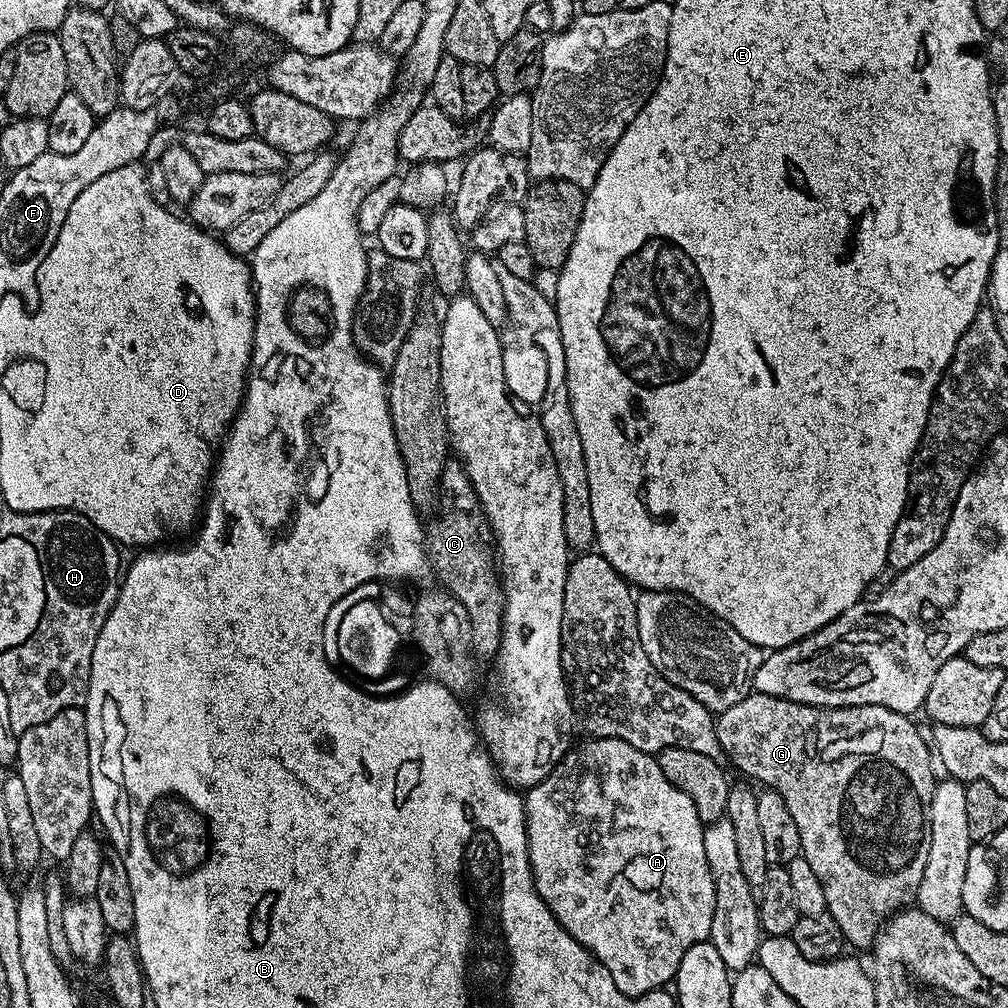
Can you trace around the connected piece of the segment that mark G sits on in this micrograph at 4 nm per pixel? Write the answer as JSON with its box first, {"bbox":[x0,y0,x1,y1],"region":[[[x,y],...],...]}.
{"bbox":[715,691,937,949],"region":[[[753,691],[751,696],[742,698],[742,702],[738,702],[738,706],[730,706],[726,711],[719,713],[715,717],[716,733],[718,734],[718,742],[720,743],[720,751],[725,757],[729,756],[732,759],[732,764],[740,772],[745,772],[748,776],[753,776],[756,780],[761,780],[764,783],[765,789],[782,794],[782,798],[786,798],[786,806],[790,809],[790,815],[794,817],[794,823],[798,825],[798,838],[800,839],[800,850],[806,858],[806,862],[810,862],[810,866],[814,869],[814,874],[818,874],[818,882],[822,882],[822,891],[826,893],[826,910],[834,918],[834,922],[838,922],[838,930],[842,930],[845,941],[849,945],[852,944],[856,948],[871,949],[876,943],[876,937],[882,927],[882,921],[885,918],[891,917],[893,914],[909,907],[915,901],[918,894],[918,886],[922,886],[922,870],[926,870],[926,854],[928,853],[928,841],[926,833],[928,830],[928,803],[932,797],[932,790],[936,787],[937,777],[932,777],[932,760],[934,764],[934,756],[930,751],[930,744],[927,739],[920,737],[920,732],[911,724],[909,717],[902,712],[894,710],[886,710],[886,706],[846,706],[845,708],[819,708],[818,706],[810,706],[809,704],[799,704],[798,702],[790,702],[786,698],[778,698],[770,694],[762,694],[758,691]]]}

